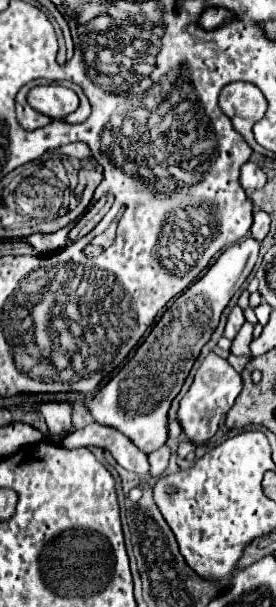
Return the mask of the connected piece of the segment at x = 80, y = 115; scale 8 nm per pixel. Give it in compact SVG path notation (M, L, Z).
M66 82L66 86L68 86L68 88L72 88L72 90L78 94L78 98L80 100L76 111L71 113L69 116L66 116L66 122L68 122L68 124L84 122L84 120L90 116L90 104L88 104L88 98L84 96L84 92L82 92L82 88L80 88L80 86L70 84L70 82Z

